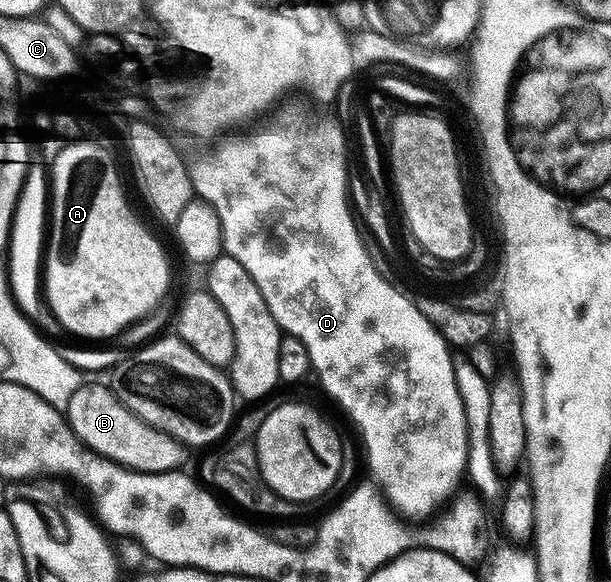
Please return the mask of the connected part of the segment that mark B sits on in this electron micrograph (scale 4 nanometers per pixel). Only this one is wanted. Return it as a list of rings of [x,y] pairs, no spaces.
[[[86,382],[74,392],[66,409],[66,419],[73,429],[75,435],[89,449],[95,451],[97,455],[108,458],[118,464],[121,464],[131,470],[146,473],[160,473],[175,471],[184,460],[185,445],[177,443],[172,436],[157,430],[154,427],[142,422],[116,395],[113,394],[109,385],[92,384]]]

